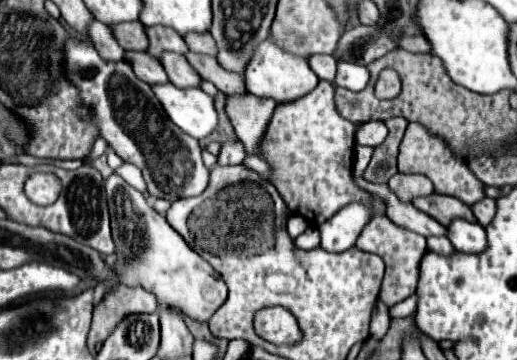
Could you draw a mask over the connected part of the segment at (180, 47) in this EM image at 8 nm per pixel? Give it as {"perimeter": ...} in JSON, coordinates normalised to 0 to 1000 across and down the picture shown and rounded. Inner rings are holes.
{"perimeter":[[[298,72],[298,83],[286,83],[286,106],[290,106],[290,133],[282,139],[294,161],[309,161],[317,144],[340,144],[360,156],[364,150],[364,128],[356,117],[356,106],[348,94],[337,94],[337,83],[321,83],[321,72]]]}

